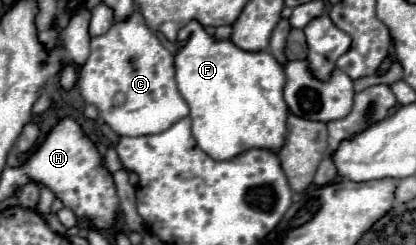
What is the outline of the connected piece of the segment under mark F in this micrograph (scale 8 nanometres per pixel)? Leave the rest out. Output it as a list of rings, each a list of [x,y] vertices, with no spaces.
[[[192,20],[188,26],[184,26],[178,34],[178,40],[186,40],[186,46],[178,50],[176,54],[176,82],[178,90],[184,96],[186,104],[190,106],[190,118],[192,118],[192,134],[196,144],[210,154],[210,158],[218,162],[226,162],[230,158],[236,158],[238,154],[262,148],[278,154],[284,142],[286,134],[286,118],[288,108],[282,98],[282,90],[286,84],[286,76],[282,66],[276,62],[276,58],[270,52],[244,52],[236,48],[230,40],[218,42],[214,36],[206,34],[206,30]]]

